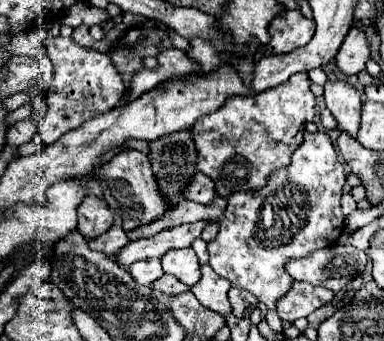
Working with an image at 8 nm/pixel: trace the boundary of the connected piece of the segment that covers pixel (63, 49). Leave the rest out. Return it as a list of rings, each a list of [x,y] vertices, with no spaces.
[[[63,36],[45,40],[45,48],[47,48],[47,56],[53,62],[55,74],[47,90],[49,110],[45,118],[37,124],[37,132],[43,138],[43,144],[53,144],[65,132],[79,128],[89,118],[95,118],[97,114],[105,114],[113,110],[119,104],[125,92],[125,86],[109,54],[91,50],[91,48],[81,48],[77,42],[73,42],[73,38],[63,38]]]

